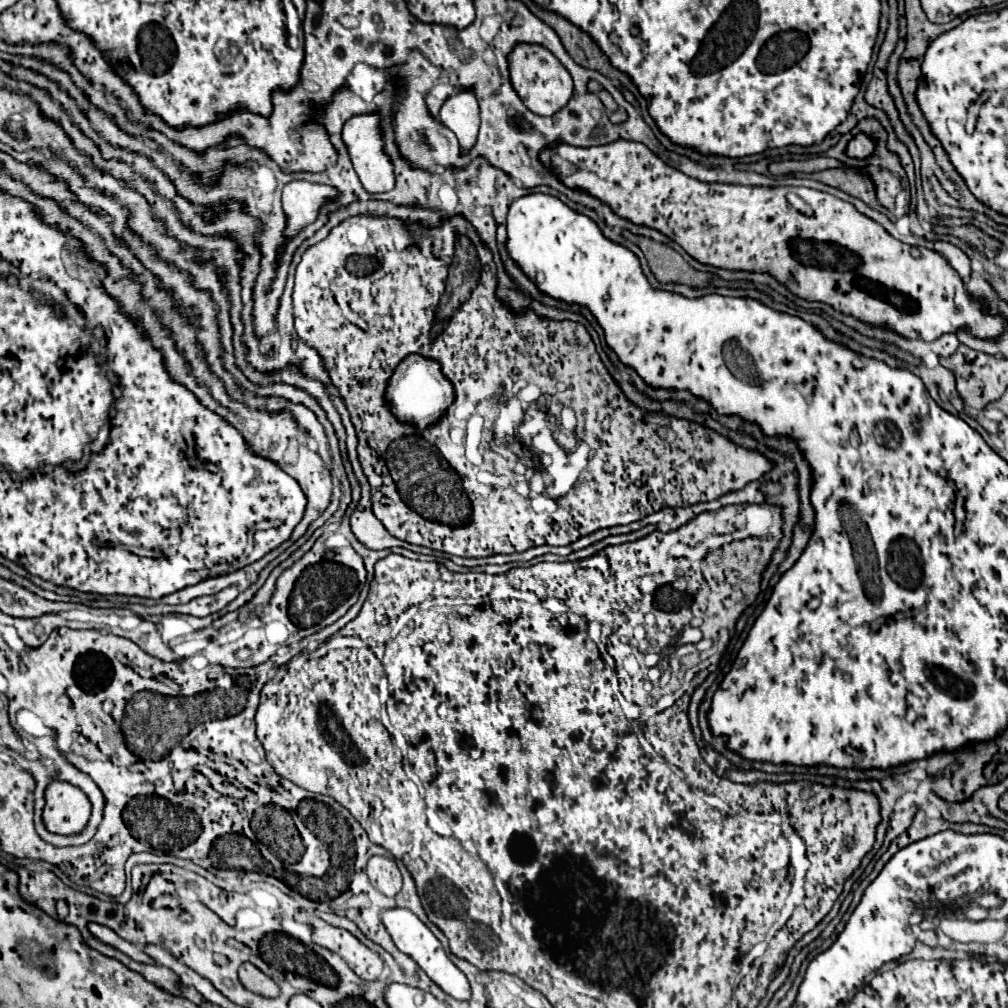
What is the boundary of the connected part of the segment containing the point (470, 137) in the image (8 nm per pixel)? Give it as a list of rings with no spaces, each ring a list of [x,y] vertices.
[[[459,90],[451,96],[439,114],[441,124],[460,135],[462,154],[469,152],[474,146],[480,125],[480,109],[471,90]]]

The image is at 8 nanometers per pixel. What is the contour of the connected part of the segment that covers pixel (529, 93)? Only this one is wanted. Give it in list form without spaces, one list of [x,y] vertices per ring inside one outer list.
[[[537,44],[515,46],[513,54],[509,56],[509,72],[533,72],[533,84],[545,84],[545,88],[525,90],[525,106],[535,114],[543,114],[543,116],[555,114],[569,102],[573,94],[573,80],[567,68],[543,46],[537,46]]]

